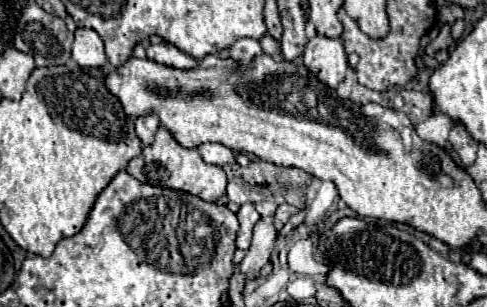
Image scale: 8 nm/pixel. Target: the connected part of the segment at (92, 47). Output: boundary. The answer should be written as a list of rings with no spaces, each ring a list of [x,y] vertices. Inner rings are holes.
[[[77,28],[73,40],[73,60],[81,68],[101,68],[107,64],[103,40],[91,28]]]

